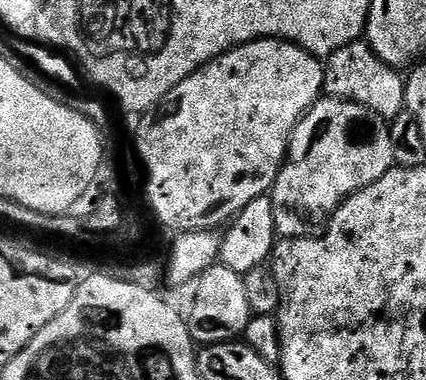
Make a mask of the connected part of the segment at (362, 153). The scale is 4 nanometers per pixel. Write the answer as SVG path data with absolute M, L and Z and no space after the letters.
M322 97L299 121L295 133L289 142L289 155L281 166L277 180L273 182L273 208L275 225L281 239L295 239L306 234L304 215L308 211L326 211L332 213L355 193L367 185L379 181L395 166L391 153L391 133L389 123L383 117L371 113L363 105L348 103L342 99Z

